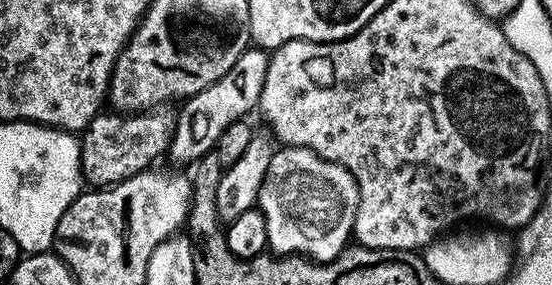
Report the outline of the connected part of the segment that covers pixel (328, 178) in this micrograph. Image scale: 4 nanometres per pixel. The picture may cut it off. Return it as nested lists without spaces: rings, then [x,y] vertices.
[[[283,147],[272,154],[265,181],[261,181],[257,209],[265,217],[267,246],[276,256],[301,255],[316,261],[336,259],[348,246],[355,230],[355,214],[359,204],[357,181],[341,165],[322,159],[304,147]]]

